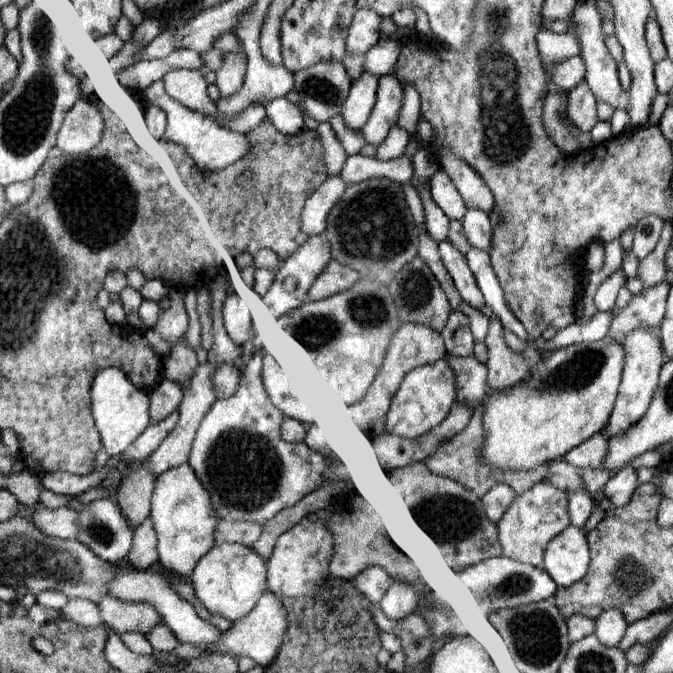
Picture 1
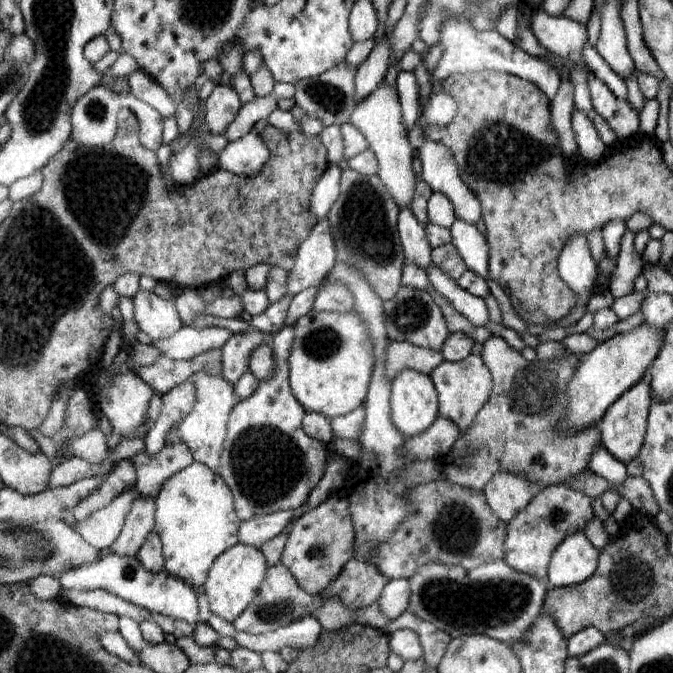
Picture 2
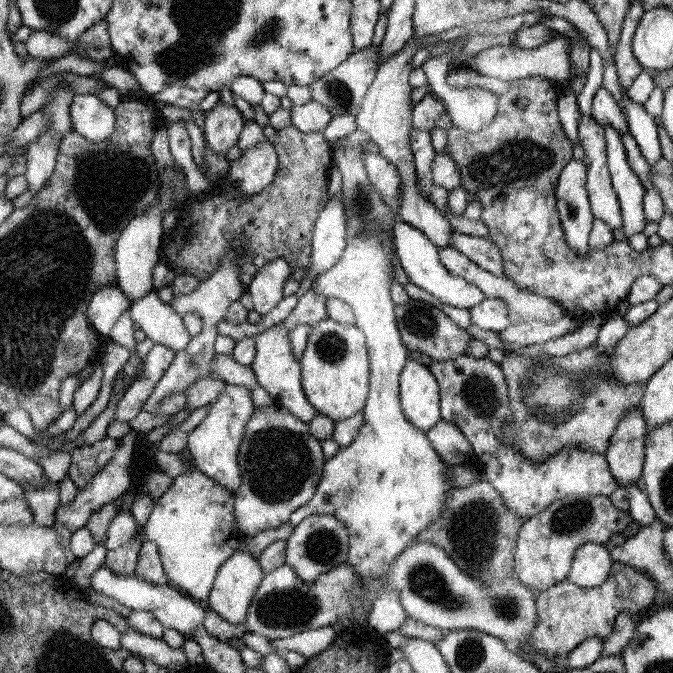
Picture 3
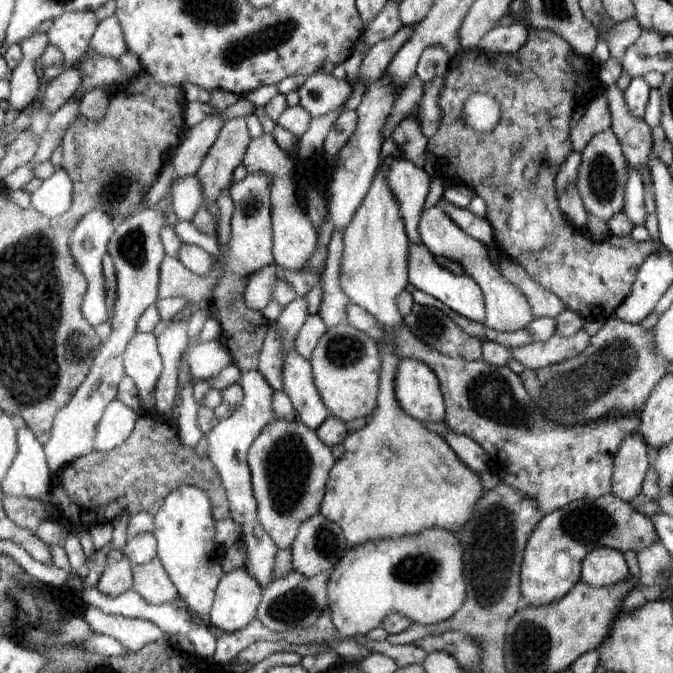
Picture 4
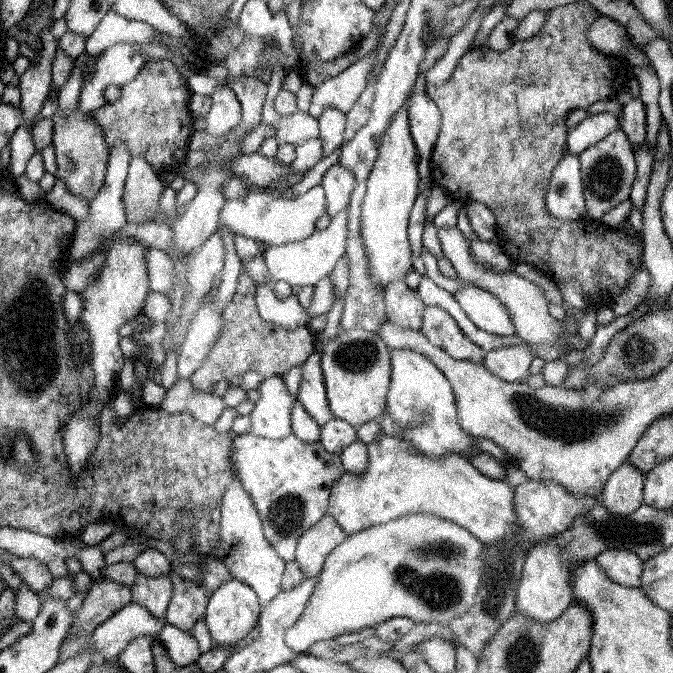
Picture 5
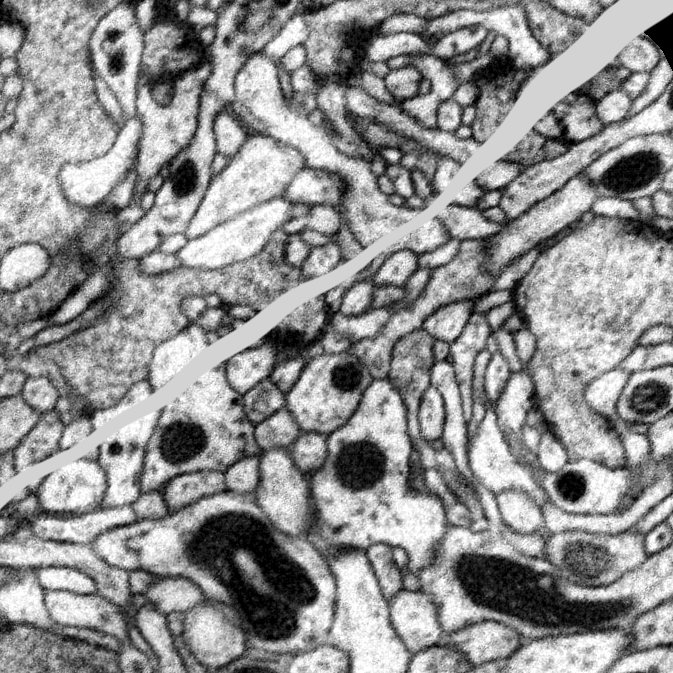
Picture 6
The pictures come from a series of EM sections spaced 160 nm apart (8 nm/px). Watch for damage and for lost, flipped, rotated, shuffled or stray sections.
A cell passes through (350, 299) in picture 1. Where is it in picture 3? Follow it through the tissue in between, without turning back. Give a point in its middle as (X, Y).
(336, 365)

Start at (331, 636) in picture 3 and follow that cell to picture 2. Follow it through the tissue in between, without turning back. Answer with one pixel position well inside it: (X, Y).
(304, 634)

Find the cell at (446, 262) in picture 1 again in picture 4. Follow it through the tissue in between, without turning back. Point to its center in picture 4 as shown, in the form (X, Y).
(507, 309)

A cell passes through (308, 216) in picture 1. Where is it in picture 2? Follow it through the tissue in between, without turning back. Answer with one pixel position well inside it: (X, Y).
(327, 191)

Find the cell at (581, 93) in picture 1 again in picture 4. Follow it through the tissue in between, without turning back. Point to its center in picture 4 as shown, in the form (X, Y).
(602, 178)

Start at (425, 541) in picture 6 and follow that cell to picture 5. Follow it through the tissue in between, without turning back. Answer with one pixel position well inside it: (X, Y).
(422, 400)

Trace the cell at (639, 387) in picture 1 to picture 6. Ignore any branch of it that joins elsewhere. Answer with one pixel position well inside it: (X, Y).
(432, 672)

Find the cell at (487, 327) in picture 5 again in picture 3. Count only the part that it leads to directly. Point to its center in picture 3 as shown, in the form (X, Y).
(419, 260)

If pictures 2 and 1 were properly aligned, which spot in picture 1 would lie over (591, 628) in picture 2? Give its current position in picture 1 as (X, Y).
(593, 627)

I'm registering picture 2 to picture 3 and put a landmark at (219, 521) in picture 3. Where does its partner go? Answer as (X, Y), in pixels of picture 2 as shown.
(219, 521)

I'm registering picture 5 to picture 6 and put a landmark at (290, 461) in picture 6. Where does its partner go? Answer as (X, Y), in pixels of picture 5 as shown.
(371, 459)

